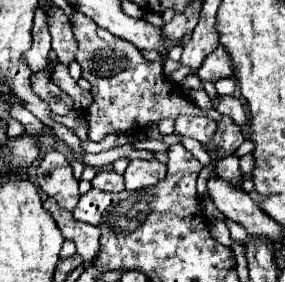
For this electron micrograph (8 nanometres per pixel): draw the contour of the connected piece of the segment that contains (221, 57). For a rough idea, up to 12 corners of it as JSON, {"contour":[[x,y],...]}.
{"contour":[[222,45],[198,69],[202,81],[232,77],[232,63]]}

